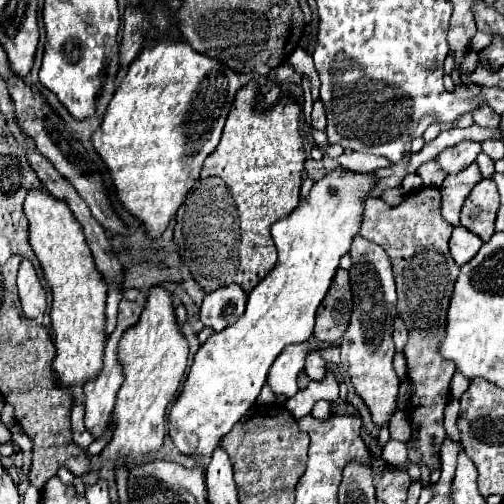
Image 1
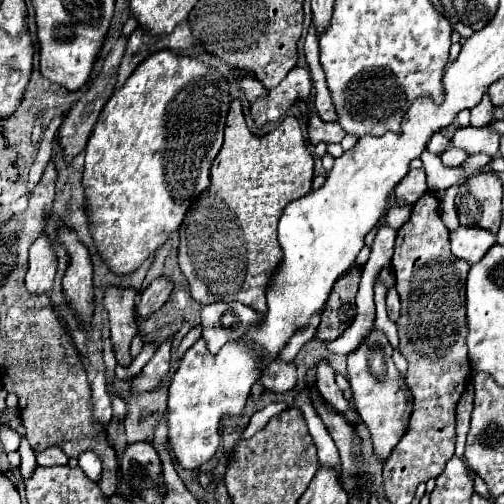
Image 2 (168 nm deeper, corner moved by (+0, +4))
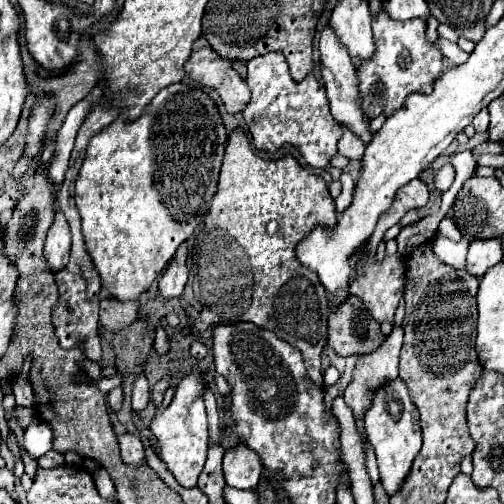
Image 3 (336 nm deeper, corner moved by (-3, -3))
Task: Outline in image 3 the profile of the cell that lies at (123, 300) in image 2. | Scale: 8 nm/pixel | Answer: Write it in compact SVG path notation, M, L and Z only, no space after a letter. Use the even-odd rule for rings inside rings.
M144 375L136 377L134 381L134 393L132 393L132 409L136 413L140 413L142 409L146 409L150 403L150 387L148 387L148 381Z

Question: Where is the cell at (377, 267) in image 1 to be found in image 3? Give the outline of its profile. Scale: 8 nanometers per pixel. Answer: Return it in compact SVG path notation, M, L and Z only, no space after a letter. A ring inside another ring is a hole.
M396 379L374 393L372 405L364 415L364 425L366 425L368 439L378 457L382 487L388 495L394 495L396 491L400 491L402 481L408 477L408 471L412 469L412 459L416 459L416 455L420 453L420 447L422 447L418 411L414 407L414 403L410 401L410 393L408 393L406 385L402 383L402 379Z

